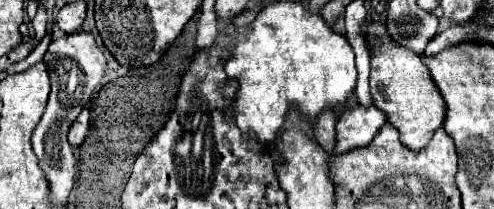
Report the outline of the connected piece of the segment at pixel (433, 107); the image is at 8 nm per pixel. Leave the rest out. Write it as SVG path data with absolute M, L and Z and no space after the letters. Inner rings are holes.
M372 23L364 29L366 39L374 47L372 53L372 71L370 71L370 89L374 105L388 115L388 121L400 131L402 143L412 151L422 151L428 141L434 137L434 131L442 127L446 117L446 105L442 93L436 89L428 67L422 63L420 55L412 53L412 49L404 49L396 45L388 37L388 31L380 23Z

